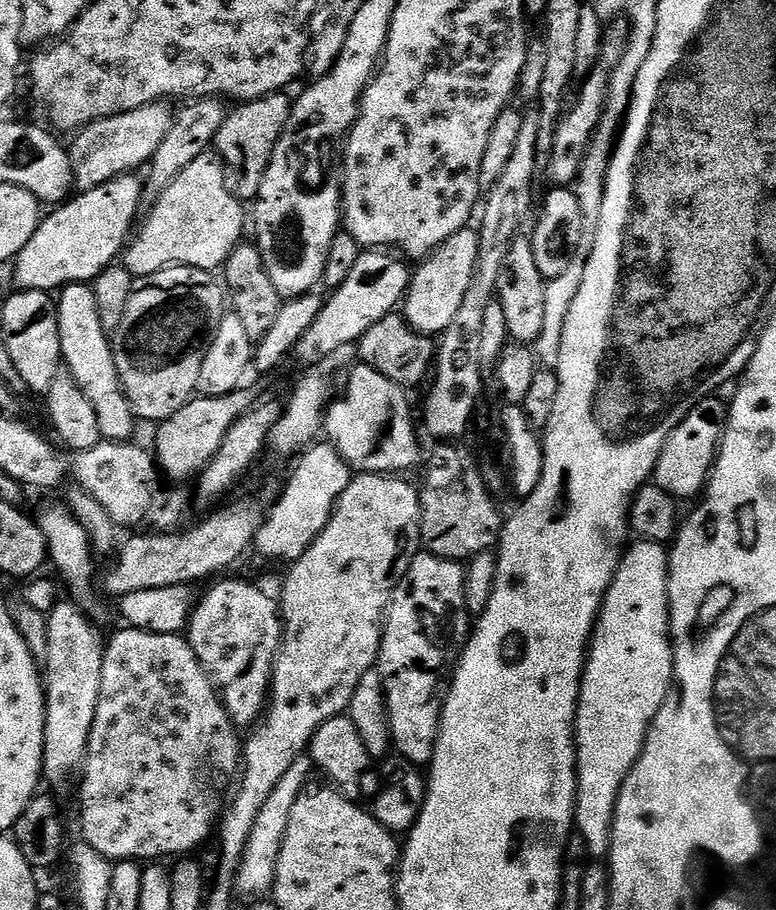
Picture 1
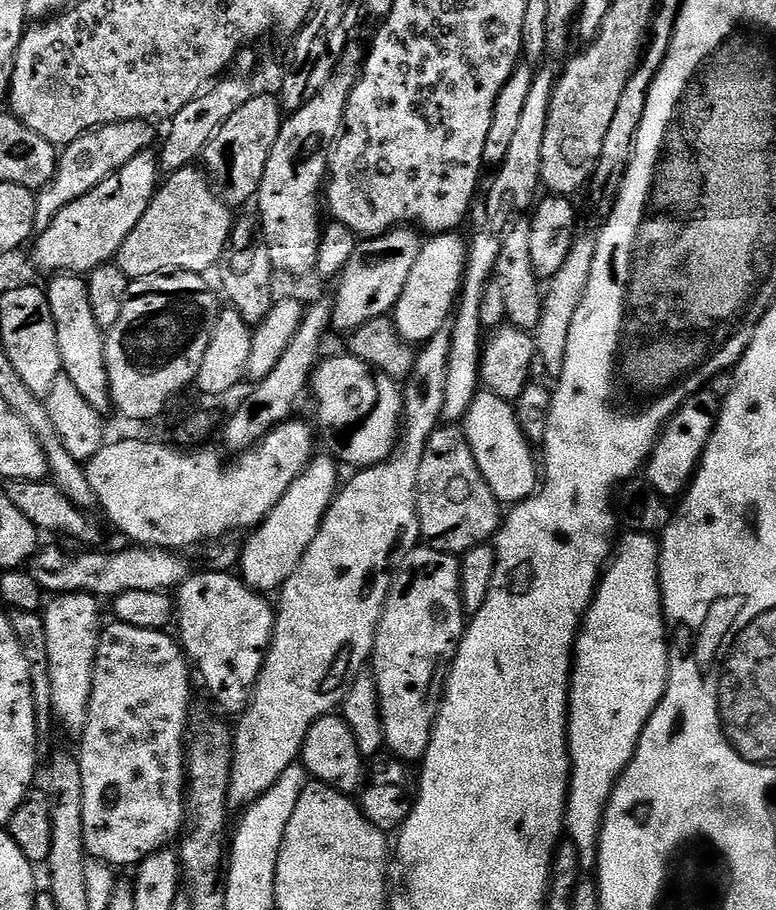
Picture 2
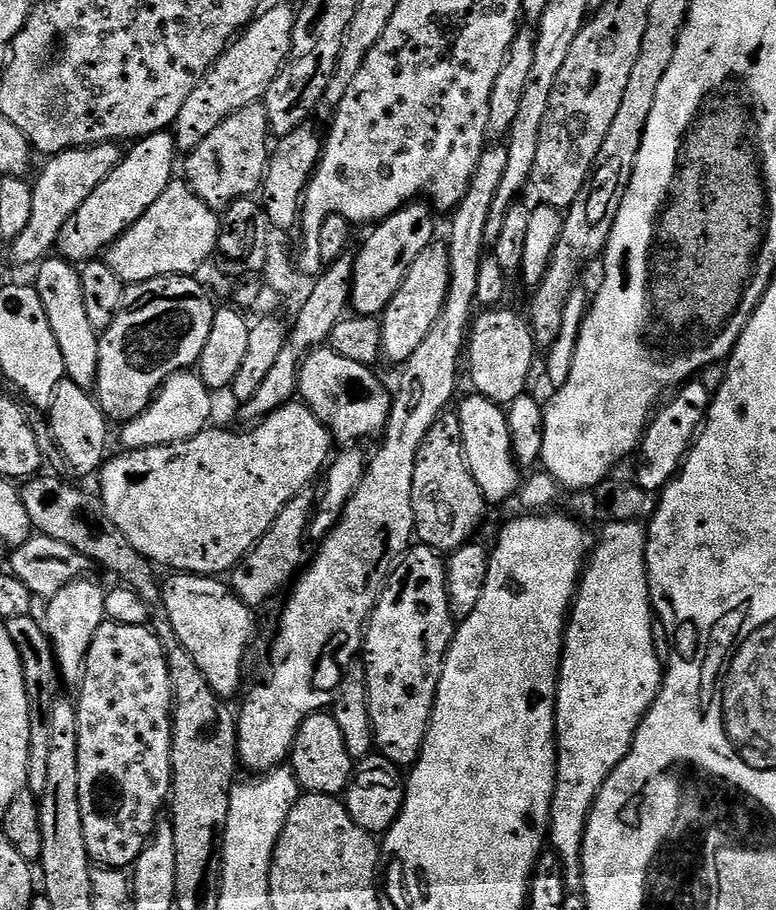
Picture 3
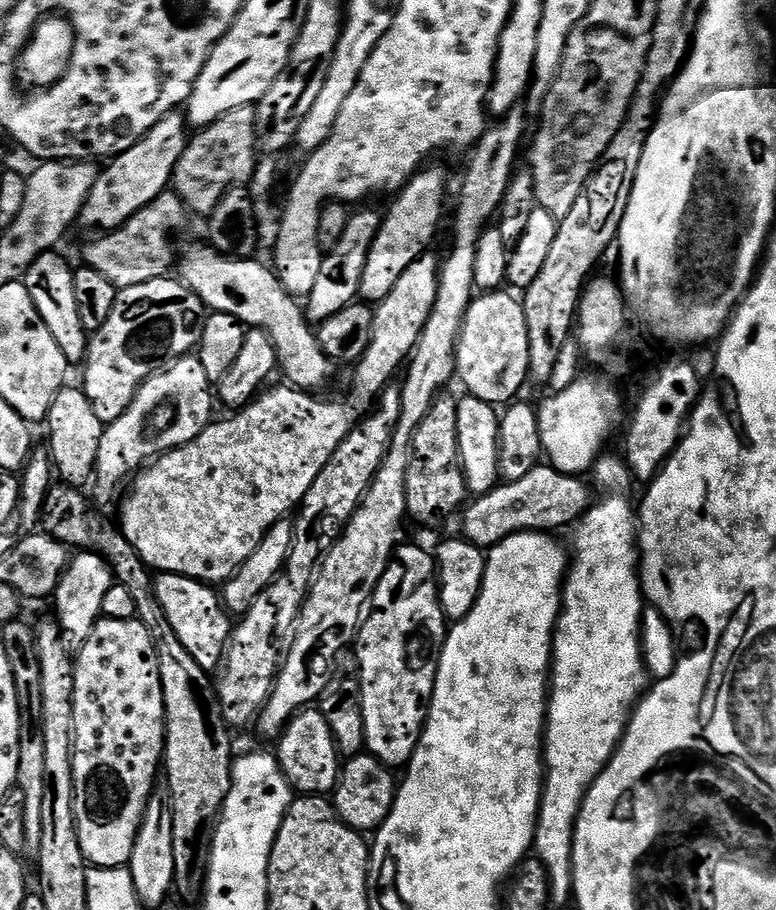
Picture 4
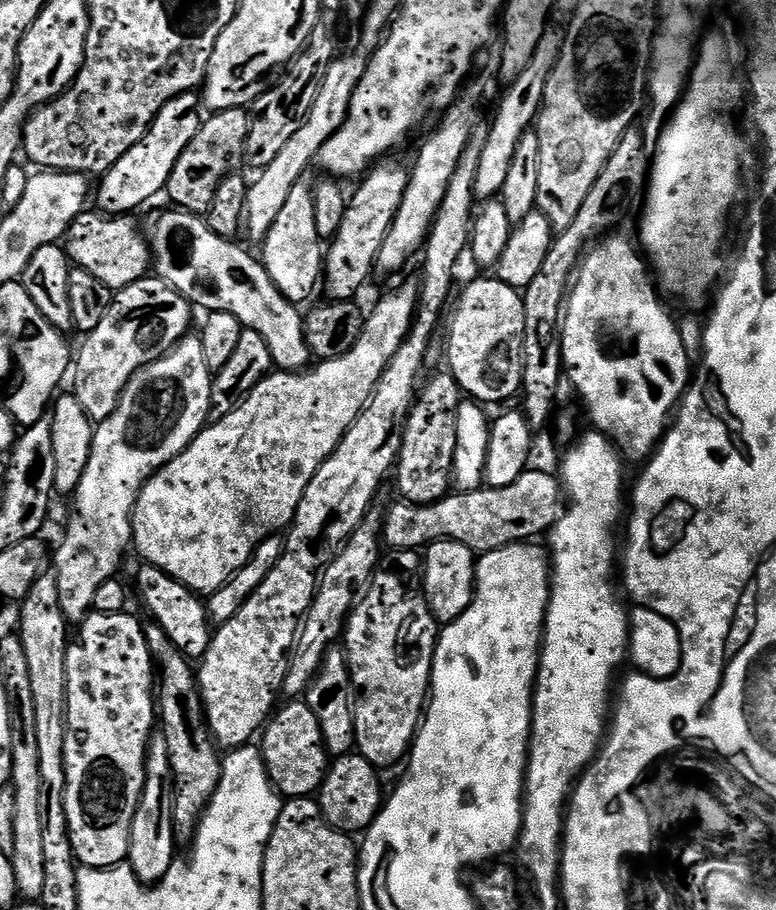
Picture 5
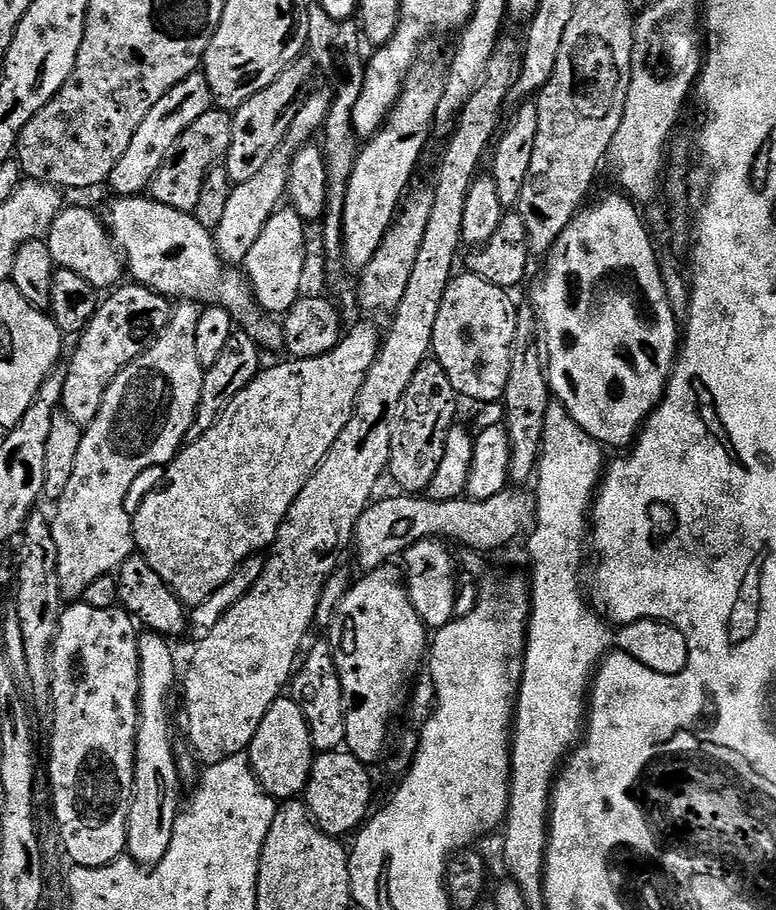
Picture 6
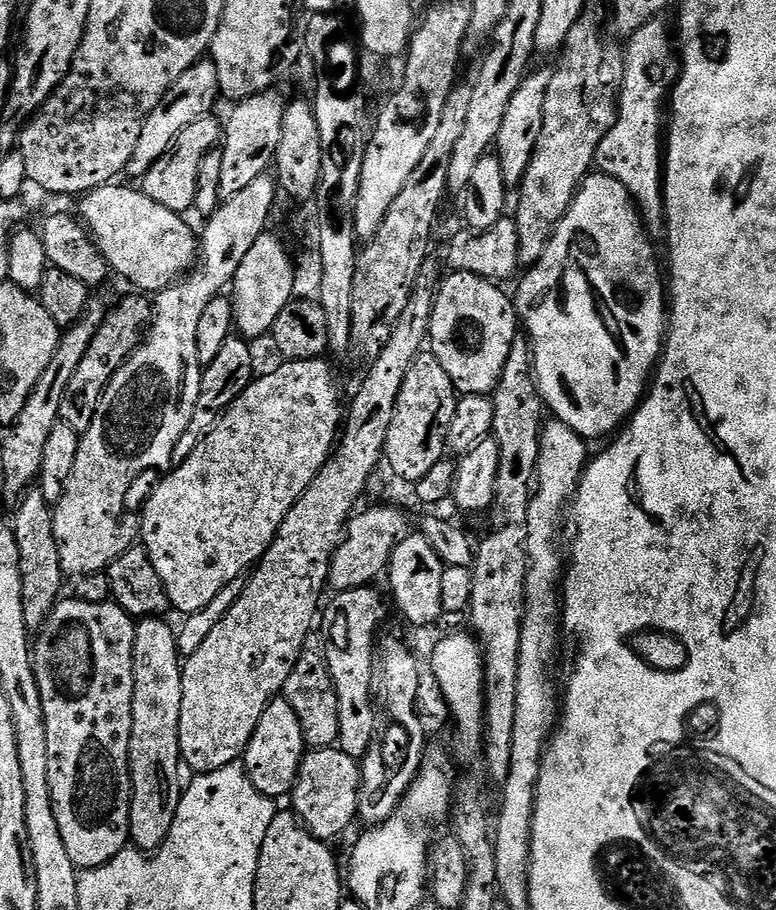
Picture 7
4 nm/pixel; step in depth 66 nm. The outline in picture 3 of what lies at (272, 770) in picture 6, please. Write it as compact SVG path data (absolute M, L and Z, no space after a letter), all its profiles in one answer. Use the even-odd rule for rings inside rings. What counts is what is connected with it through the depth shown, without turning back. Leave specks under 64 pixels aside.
M331 711L315 712L302 722L292 747L290 767L304 792L317 792L334 797L347 793L354 771L354 761L350 750L346 750L342 730L338 730L338 722L334 722Z

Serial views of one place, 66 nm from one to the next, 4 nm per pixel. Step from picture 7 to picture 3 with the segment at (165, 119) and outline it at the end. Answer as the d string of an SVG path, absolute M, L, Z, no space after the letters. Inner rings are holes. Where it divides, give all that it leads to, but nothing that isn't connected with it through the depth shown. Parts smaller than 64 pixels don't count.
M171 131L145 136L129 148L132 149L123 153L120 165L89 194L86 202L82 202L74 214L70 214L66 226L62 226L58 252L63 259L79 266L85 260L94 260L107 253L108 247L122 233L130 230L130 226L134 226L134 222L138 222L138 218L142 218L142 214L146 214L146 210L150 210L150 206L162 198L162 190L172 183L172 167L175 164L177 167L178 149L176 137Z

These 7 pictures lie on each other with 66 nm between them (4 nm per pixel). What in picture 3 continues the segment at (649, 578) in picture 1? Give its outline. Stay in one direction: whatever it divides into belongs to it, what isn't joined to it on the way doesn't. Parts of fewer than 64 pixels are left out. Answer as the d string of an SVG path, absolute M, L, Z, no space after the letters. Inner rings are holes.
M615 520L605 523L603 525L604 533L600 536L600 541L595 541L594 547L590 552L590 559L587 561L586 567L581 575L579 585L576 590L576 598L572 601L572 607L570 609L570 619L567 621L564 629L564 655L560 658L560 678L556 682L556 789L552 795L552 813L548 818L548 830L550 833L550 844L555 849L557 855L560 857L561 865L565 869L573 868L573 870L579 869L580 866L580 851L584 845L584 827L588 825L588 816L592 812L592 806L596 802L596 794L599 792L601 786L606 782L606 778L610 778L612 771L616 769L622 762L622 758L626 758L626 754L632 748L632 739L636 737L636 732L640 728L640 724L644 721L644 715L652 709L652 704L656 700L657 694L660 692L660 686L664 683L665 669L662 667L662 660L660 664L660 656L656 653L656 644L652 641L652 620L654 624L654 609L652 606L652 595L648 589L648 563L646 562L646 550L648 549L648 533L645 525L640 522L633 522L631 520Z

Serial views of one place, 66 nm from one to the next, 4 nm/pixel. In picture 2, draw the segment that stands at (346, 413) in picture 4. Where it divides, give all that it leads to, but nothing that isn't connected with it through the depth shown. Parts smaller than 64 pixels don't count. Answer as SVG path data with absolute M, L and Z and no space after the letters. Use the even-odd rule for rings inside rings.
M459 231L437 232L429 235L420 245L420 253L410 270L410 278L406 278L406 286L402 286L402 298L398 298L394 309L394 323L400 337L413 346L423 345L434 334L438 334L449 323L459 301L464 286L464 273L468 269L469 243L460 237ZM299 418L285 420L283 424L277 426L270 434L266 434L256 443L255 448L250 448L246 452L241 452L235 457L233 464L228 464L224 468L224 460L212 448L200 448L197 452L179 452L176 448L167 448L164 444L147 444L144 440L116 440L105 443L103 448L98 450L98 454L94 454L92 460L87 461L86 471L90 478L90 486L94 486L94 494L98 494L98 502L100 503L100 512L108 515L108 520L121 532L124 536L129 536L133 545L141 548L167 548L169 550L188 550L184 548L192 548L195 544L204 544L207 540L220 540L227 532L244 532L255 529L270 514L270 510L274 510L274 506L278 506L278 502L282 498L282 494L286 494L286 490L290 490L290 482L294 482L294 478L298 478L298 474L302 474L302 470L306 470L306 466L312 461L314 449L312 449L312 428L311 423L303 424Z

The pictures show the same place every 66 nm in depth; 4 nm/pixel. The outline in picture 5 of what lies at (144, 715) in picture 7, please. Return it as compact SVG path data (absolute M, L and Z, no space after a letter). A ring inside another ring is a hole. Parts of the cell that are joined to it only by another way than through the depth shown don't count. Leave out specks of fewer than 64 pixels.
M162 734L153 735L148 745L148 761L144 764L146 782L134 822L130 830L130 846L127 863L134 874L149 886L160 883L166 870L170 870L172 861L177 859L178 841L174 826L174 806L176 805L176 783L174 770L170 766L166 738Z

